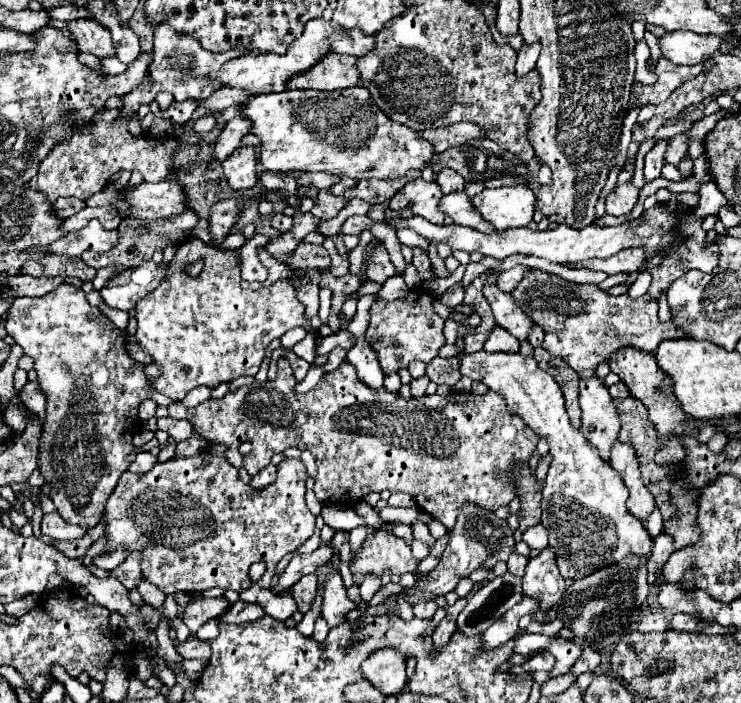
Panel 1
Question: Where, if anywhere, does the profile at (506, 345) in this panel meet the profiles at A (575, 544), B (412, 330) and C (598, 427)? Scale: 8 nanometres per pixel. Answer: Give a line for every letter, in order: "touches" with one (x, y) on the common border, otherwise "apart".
A: touches (499, 351)
B: apart
C: apart

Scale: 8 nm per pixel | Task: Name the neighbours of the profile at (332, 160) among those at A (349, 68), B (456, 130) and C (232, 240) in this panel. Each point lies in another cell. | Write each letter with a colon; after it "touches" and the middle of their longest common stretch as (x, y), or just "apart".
A: touches (323, 90)
B: touches (428, 141)
C: apart

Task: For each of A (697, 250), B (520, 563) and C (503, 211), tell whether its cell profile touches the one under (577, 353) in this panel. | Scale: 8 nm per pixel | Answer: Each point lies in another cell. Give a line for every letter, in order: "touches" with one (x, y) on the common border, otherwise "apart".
A: touches (650, 298)
B: apart
C: apart

